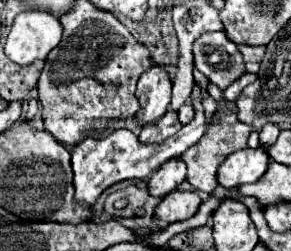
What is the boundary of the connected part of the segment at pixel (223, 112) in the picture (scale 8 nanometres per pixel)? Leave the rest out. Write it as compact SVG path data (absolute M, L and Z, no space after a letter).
M208 84L206 92L220 102L216 114L212 116L210 120L210 126L206 130L206 134L200 138L200 142L196 142L196 146L190 146L184 154L180 154L180 160L186 164L188 172L186 172L186 180L200 192L206 192L210 194L218 182L216 182L216 172L220 168L220 164L224 162L224 158L236 150L242 150L246 146L246 140L252 132L258 132L258 128L254 126L248 126L248 124L242 124L238 118L236 118L236 104L234 102L224 102L224 96L222 96L222 90L218 88L215 84Z

